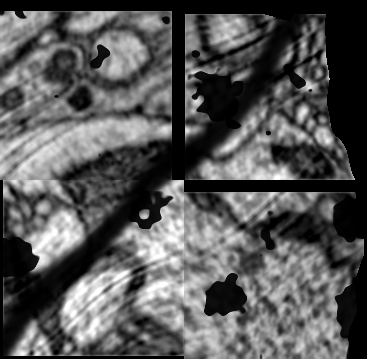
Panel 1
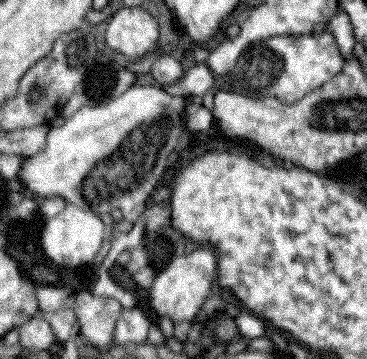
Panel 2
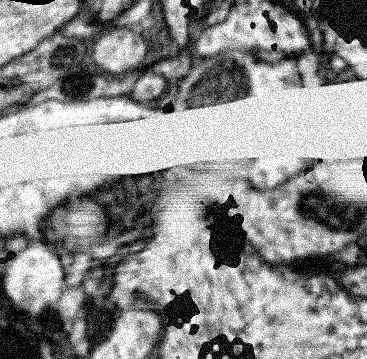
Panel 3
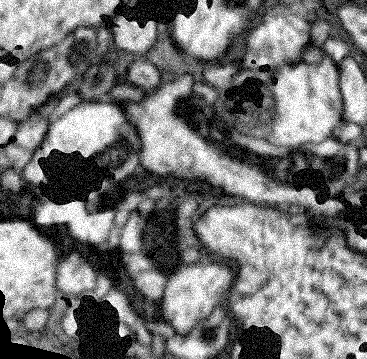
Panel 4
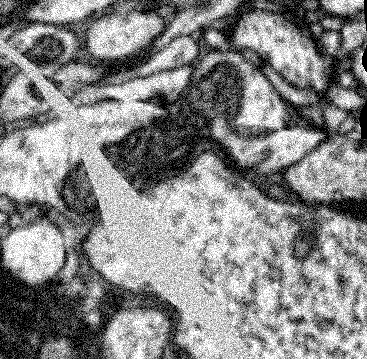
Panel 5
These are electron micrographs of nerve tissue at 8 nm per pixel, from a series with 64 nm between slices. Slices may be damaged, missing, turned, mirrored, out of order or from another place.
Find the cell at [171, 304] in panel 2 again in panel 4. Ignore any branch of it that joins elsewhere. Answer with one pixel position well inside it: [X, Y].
[196, 290]

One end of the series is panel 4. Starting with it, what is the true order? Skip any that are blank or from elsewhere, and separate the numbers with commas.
4, 2, 3, 1, 5

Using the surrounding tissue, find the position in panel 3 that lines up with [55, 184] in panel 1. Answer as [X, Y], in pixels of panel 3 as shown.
[30, 224]

